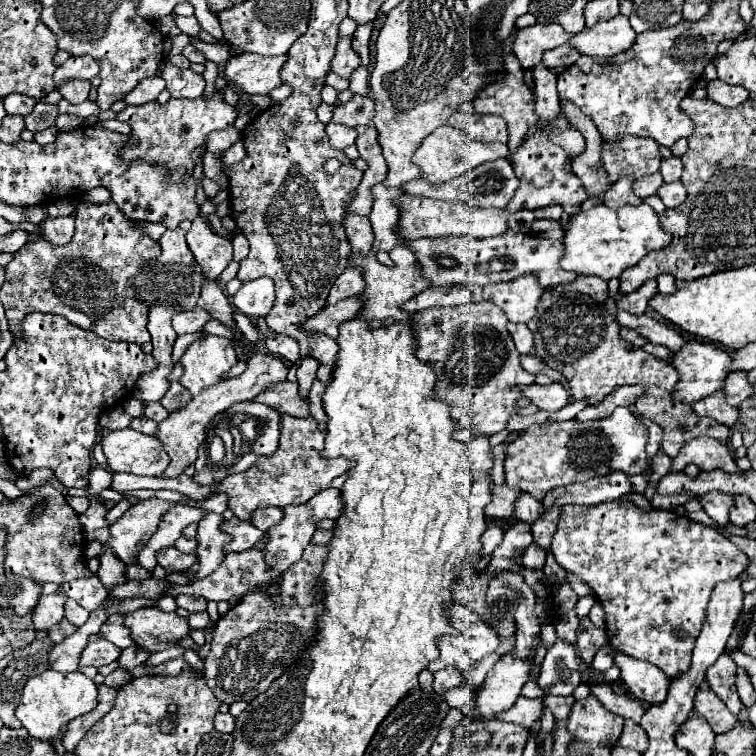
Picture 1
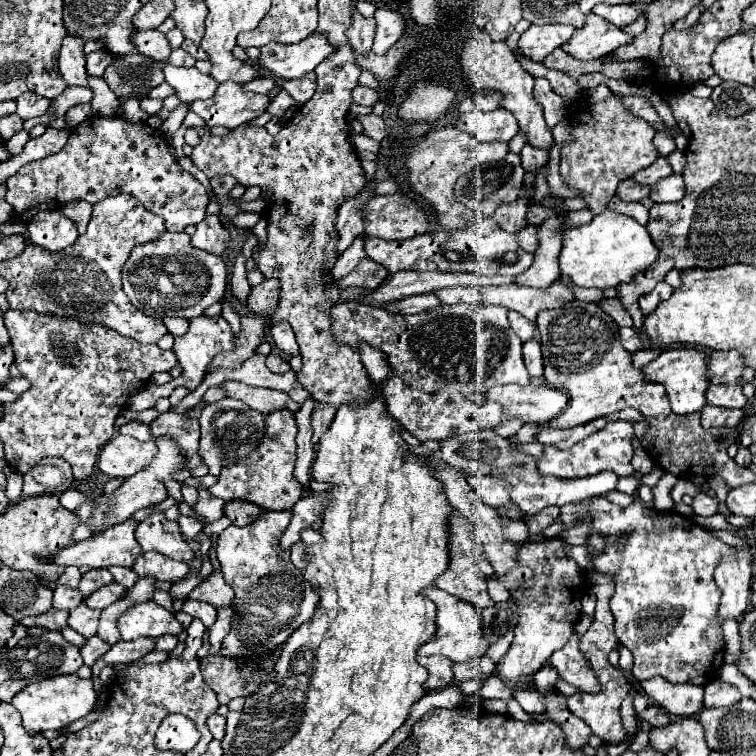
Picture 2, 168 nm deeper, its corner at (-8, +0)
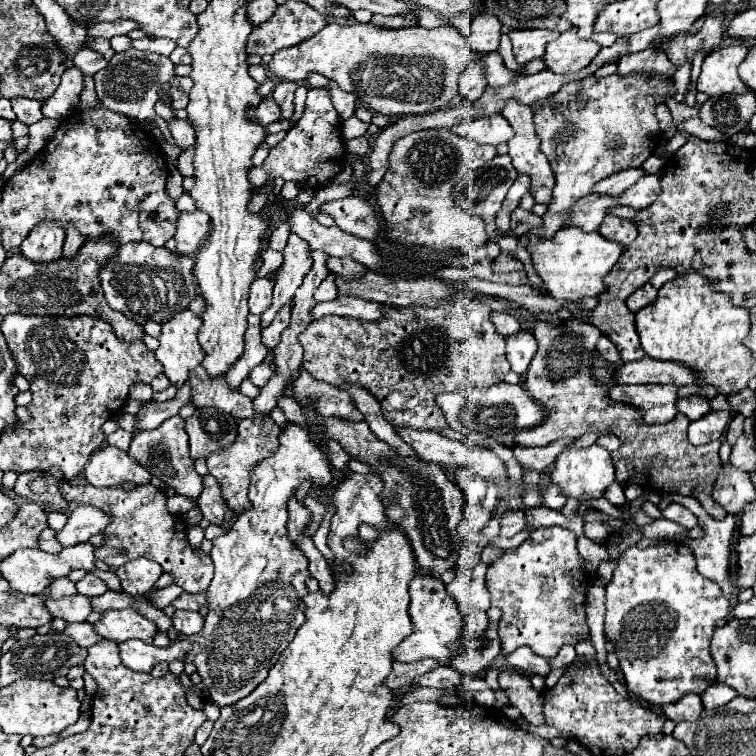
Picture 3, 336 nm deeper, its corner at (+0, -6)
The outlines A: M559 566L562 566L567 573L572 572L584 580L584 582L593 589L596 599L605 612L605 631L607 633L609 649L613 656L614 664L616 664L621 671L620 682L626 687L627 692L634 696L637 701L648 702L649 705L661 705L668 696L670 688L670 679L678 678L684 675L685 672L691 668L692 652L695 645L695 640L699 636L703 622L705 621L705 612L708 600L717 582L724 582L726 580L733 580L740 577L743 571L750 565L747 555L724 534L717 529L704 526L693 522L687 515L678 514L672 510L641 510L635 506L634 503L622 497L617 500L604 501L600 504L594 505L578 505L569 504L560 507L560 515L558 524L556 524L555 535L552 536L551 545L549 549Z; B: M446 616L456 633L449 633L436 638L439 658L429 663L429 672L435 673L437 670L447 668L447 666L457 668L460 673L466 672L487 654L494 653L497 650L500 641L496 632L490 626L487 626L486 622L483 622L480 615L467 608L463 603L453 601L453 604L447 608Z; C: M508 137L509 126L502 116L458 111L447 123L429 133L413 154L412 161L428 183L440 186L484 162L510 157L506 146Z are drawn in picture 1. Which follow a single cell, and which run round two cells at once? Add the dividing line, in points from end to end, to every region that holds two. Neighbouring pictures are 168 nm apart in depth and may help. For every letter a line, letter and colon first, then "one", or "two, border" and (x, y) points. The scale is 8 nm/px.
A: two, border (608, 645), (613, 650), (622, 652), (632, 658), (650, 661), (670, 678)
B: one
C: two, border (446, 124), (457, 128), (475, 140), (486, 142), (501, 141), (505, 144)

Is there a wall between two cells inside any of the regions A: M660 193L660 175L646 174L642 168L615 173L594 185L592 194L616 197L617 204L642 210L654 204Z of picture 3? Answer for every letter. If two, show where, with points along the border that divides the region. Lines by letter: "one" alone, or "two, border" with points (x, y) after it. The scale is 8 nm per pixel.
A: two, border (645, 175), (632, 185), (627, 186), (616, 197)

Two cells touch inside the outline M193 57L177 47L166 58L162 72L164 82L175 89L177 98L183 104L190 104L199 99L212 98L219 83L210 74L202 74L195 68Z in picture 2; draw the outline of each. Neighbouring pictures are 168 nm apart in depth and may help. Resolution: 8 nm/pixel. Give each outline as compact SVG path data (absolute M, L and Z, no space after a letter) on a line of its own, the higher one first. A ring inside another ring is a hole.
M177 47L172 50L165 62L174 64L174 66L190 68L195 67L195 63L198 61L194 60L193 57L191 57L188 52L185 52L185 50L181 49L181 47Z
M165 62L162 66L164 82L175 89L177 98L183 104L199 99L212 98L219 83L210 74L202 74L195 67L184 68Z

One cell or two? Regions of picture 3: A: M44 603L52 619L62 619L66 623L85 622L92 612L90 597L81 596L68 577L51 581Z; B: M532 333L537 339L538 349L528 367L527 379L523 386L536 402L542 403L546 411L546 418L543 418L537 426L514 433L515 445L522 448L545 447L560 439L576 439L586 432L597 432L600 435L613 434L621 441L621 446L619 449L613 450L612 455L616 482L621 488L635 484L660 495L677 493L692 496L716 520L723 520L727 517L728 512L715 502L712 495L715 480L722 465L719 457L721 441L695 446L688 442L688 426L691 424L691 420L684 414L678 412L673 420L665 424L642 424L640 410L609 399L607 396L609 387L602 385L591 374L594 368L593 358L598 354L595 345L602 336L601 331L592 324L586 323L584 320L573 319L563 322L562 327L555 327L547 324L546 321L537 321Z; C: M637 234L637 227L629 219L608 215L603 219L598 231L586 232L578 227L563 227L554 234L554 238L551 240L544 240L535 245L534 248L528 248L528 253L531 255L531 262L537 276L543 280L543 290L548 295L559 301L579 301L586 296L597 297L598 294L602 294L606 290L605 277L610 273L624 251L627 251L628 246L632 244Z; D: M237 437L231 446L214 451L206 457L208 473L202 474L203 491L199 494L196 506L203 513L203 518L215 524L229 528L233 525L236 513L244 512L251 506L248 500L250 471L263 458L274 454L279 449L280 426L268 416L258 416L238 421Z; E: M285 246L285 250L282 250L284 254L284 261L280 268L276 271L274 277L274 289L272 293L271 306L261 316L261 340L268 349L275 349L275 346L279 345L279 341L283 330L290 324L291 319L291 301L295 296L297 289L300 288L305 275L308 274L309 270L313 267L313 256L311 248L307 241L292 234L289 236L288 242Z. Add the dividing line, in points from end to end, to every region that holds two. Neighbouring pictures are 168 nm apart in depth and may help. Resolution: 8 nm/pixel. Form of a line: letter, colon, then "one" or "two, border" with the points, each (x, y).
A: two, border (77, 593), (56, 599), (46, 596)
B: one
C: two, border (597, 232), (607, 239), (616, 241), (624, 250)
D: two, border (208, 473), (217, 483), (222, 500), (235, 513)
E: two, border (290, 301), (274, 315), (262, 328)

